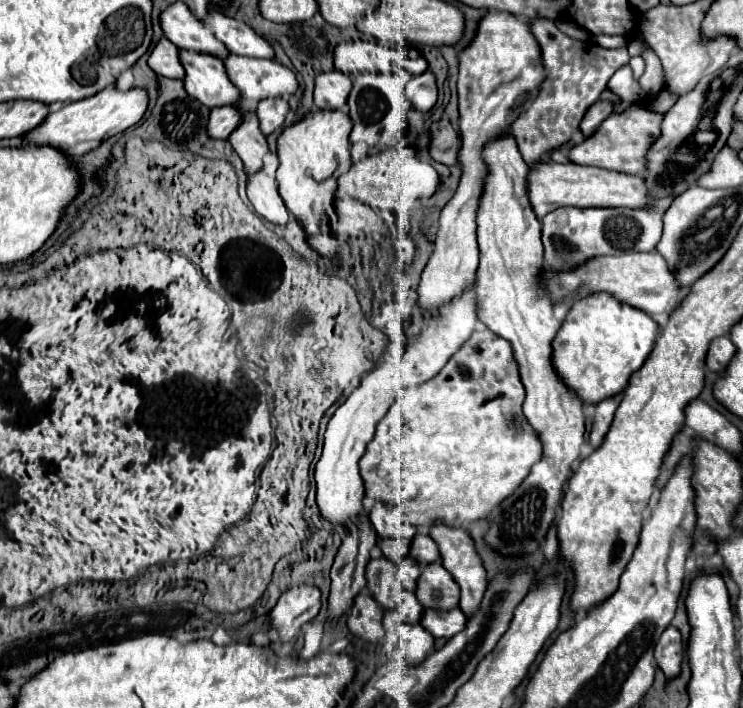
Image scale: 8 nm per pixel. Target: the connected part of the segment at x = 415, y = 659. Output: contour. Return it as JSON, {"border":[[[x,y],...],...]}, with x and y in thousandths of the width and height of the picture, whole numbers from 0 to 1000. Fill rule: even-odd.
{"border":[[[532,880],[526,888],[537,900],[537,925],[548,934],[548,939],[564,939],[577,922],[583,919],[583,900],[567,886],[567,883],[553,883],[553,880]]]}

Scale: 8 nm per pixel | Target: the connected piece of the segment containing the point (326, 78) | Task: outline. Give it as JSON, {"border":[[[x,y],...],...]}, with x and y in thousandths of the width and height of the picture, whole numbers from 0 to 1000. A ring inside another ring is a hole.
{"border":[[[456,100],[435,103],[424,112],[424,151],[429,157],[459,154],[472,131],[472,112]]]}

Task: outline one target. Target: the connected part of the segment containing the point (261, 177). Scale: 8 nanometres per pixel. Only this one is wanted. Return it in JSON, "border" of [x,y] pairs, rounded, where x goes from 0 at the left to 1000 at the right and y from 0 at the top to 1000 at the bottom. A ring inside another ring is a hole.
{"border":[[[351,242],[349,247],[338,247],[332,253],[332,275],[343,298],[351,306],[357,306],[362,315],[367,318],[389,315],[389,301],[373,270],[370,250],[362,250],[357,242]]]}

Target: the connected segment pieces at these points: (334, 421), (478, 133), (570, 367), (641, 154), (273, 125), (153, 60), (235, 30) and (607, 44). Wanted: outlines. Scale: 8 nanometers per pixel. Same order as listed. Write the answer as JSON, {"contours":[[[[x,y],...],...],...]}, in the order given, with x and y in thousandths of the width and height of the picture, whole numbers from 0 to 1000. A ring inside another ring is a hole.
{"contours":[[[[507,521],[494,527],[494,532],[486,538],[486,544],[467,561],[467,566],[448,583],[440,609],[437,609],[437,629],[432,648],[424,657],[424,682],[427,682],[427,713],[432,719],[432,727],[445,736],[456,750],[462,750],[462,742],[480,730],[489,719],[489,679],[483,671],[483,648],[491,640],[494,626],[499,623],[505,612],[505,600],[510,592],[521,583],[529,564],[529,547],[526,541],[518,541],[513,532],[507,532]]],[[[658,16],[642,41],[637,61],[618,75],[618,160],[623,210],[618,225],[623,230],[623,247],[610,281],[596,292],[591,309],[591,326],[585,338],[585,355],[569,380],[564,400],[564,431],[572,442],[585,445],[588,436],[612,422],[629,400],[639,394],[645,377],[642,349],[642,298],[658,244],[650,227],[650,210],[682,188],[696,165],[709,157],[728,129],[728,117],[736,106],[723,103],[728,97],[728,66],[715,47],[712,30],[693,24],[682,16]]],[[[806,411],[774,425],[744,482],[744,518],[787,569],[841,552],[847,532],[873,504],[887,459],[868,439],[841,431],[828,417]]],[[[852,145],[847,154],[836,160],[822,160],[801,185],[801,191],[790,194],[785,202],[774,205],[766,216],[766,225],[777,233],[798,233],[822,242],[865,247],[871,244],[871,216],[879,208],[882,196],[887,194],[892,162],[873,157],[868,148]]],[[[354,140],[346,151],[349,165],[349,182],[357,194],[362,194],[367,185],[373,185],[389,160],[389,145],[384,140]]],[[[222,52],[209,64],[209,69],[201,81],[201,95],[217,109],[227,109],[227,112],[246,112],[249,109],[249,97],[241,83],[241,66],[236,66]]],[[[289,16],[271,27],[279,32],[279,38],[287,41],[287,47],[306,64],[306,69],[314,78],[330,78],[330,81],[351,81],[351,83],[370,83],[367,64],[346,49],[332,32],[319,30],[297,16]]],[[[805,49],[799,52],[801,59],[812,68],[833,68],[845,64],[845,55],[838,51]]]]}

